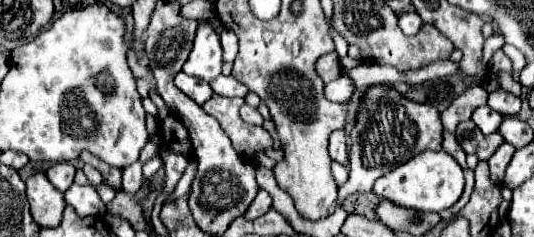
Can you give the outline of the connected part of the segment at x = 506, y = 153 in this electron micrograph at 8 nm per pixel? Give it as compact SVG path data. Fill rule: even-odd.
M502 143L502 145L498 147L498 151L488 159L490 177L492 177L492 181L494 181L496 185L502 185L502 181L504 181L504 171L506 171L506 167L508 167L508 163L510 163L514 151L516 151L516 149L514 149L512 145Z

